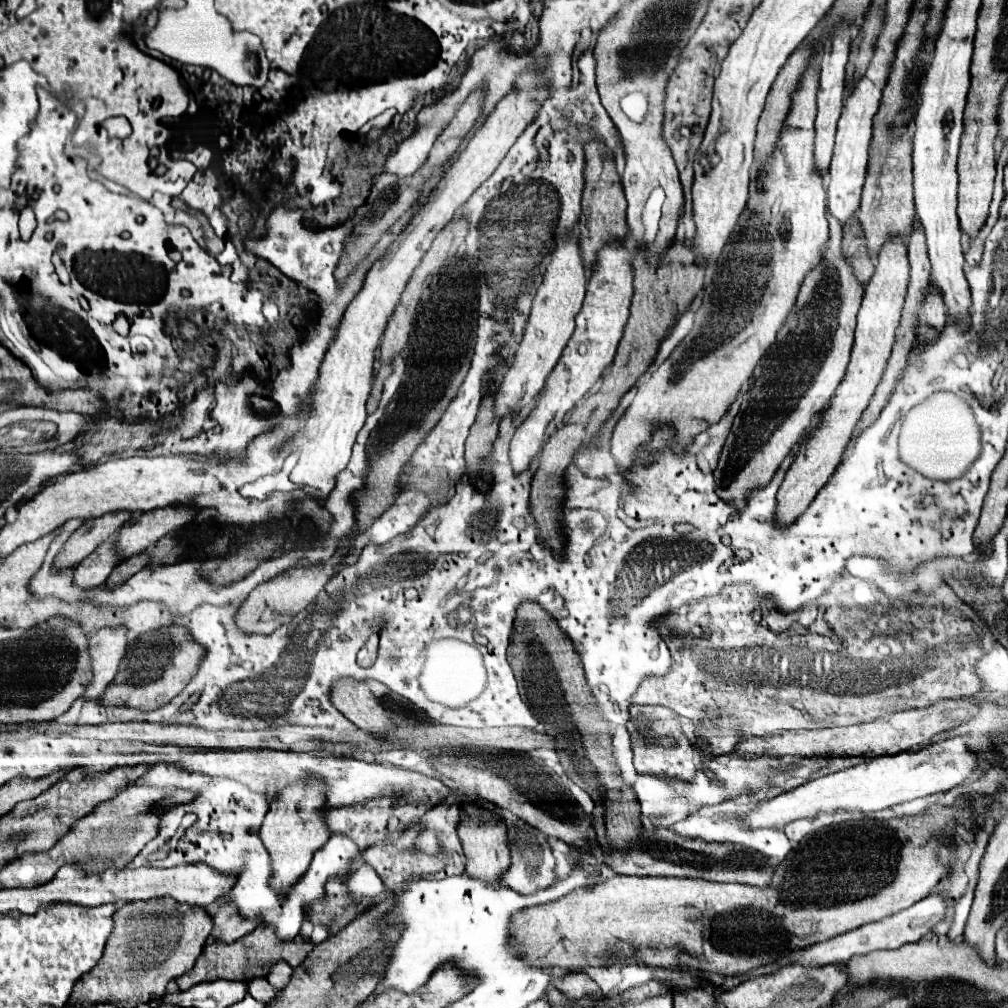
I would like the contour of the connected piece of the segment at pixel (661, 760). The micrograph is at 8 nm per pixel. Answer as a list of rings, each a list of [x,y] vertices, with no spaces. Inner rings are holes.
[[[631,706],[629,708],[631,718],[627,722],[627,732],[631,736],[631,748],[633,748],[633,764],[637,772],[649,772],[649,774],[659,774],[659,776],[669,776],[669,778],[681,778],[685,782],[693,782],[695,772],[697,772],[697,762],[701,760],[699,750],[693,748],[689,738],[683,734],[681,724],[677,720],[677,714],[669,708],[663,706]],[[669,736],[675,740],[675,746],[663,746],[657,740]]]

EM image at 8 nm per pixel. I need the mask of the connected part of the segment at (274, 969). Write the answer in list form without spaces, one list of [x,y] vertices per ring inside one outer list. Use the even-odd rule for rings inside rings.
[[[279,960],[279,962],[275,962],[275,964],[269,968],[267,980],[269,980],[275,988],[285,988],[285,984],[289,982],[289,976],[293,976],[293,968],[291,968],[287,962]]]

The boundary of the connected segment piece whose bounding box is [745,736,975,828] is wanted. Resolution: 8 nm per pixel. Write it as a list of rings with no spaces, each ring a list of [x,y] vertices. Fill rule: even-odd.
[[[961,736],[949,738],[943,742],[921,746],[915,752],[901,752],[893,756],[879,756],[869,764],[855,766],[843,772],[827,774],[817,780],[809,780],[789,792],[783,792],[775,798],[761,802],[749,818],[745,818],[749,828],[783,828],[785,824],[811,818],[817,812],[835,812],[835,810],[861,810],[875,812],[885,810],[915,798],[923,798],[935,792],[951,790],[959,786],[975,768],[975,754],[965,746]]]

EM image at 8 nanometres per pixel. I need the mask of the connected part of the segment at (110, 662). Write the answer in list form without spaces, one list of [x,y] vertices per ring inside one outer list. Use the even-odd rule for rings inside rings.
[[[101,628],[89,638],[89,654],[93,662],[93,680],[85,690],[85,698],[99,698],[117,674],[119,662],[127,648],[127,628]]]

